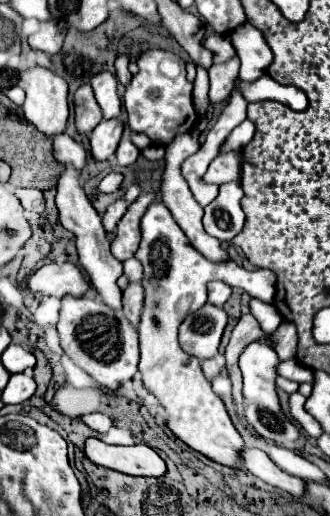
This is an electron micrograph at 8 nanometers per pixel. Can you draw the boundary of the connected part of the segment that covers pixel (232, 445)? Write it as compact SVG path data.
M154 201L144 217L140 219L142 241L136 251L136 259L144 267L144 309L138 323L140 331L140 363L144 387L158 399L160 407L166 413L166 427L190 449L202 453L206 459L220 463L230 469L244 469L240 465L240 449L246 449L244 439L234 429L222 399L212 391L210 381L200 369L200 361L180 349L178 329L182 321L198 311L206 303L206 283L220 279L230 287L244 289L250 297L256 297L264 303L274 301L276 277L272 271L256 269L246 271L234 261L228 265L216 265L202 257L186 239L168 207L162 201Z

